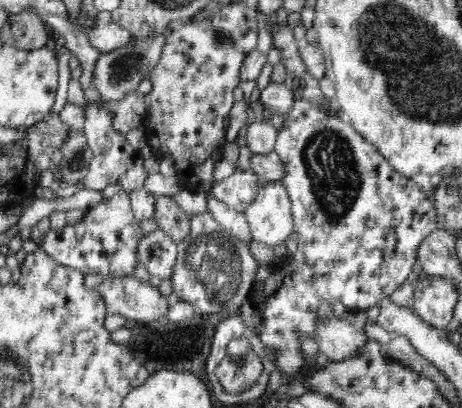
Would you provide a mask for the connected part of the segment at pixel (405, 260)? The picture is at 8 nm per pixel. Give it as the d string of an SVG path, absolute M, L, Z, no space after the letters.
M295 98L283 128L278 130L275 151L287 167L287 176L281 181L291 199L298 249L271 273L257 266L257 282L250 300L261 315L263 328L258 335L263 347L273 350L274 366L288 381L296 378L306 364L299 338L312 338L320 304L329 303L333 307L341 303L347 310L381 308L387 304L391 294L405 283L414 271L413 266L419 263L420 244L440 227L440 223L422 187L397 172L343 117L326 116L316 106Z

